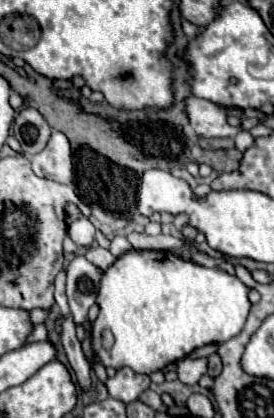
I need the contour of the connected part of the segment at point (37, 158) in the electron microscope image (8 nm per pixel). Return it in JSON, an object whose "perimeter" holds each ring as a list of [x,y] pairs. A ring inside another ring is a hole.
{"perimeter":[[[53,131],[47,147],[31,157],[31,165],[35,175],[53,179],[57,183],[71,183],[75,179],[71,145],[69,139],[59,131]]]}

